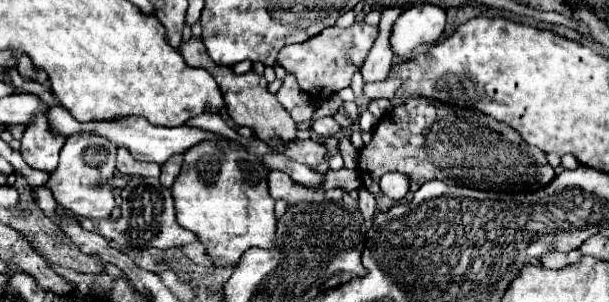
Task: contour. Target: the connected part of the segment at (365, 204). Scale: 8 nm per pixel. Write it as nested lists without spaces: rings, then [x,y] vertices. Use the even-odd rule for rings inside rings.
[[[360,188],[358,194],[360,194],[360,198],[358,198],[358,208],[360,208],[364,220],[372,220],[374,212],[376,212],[376,200],[374,200],[374,194],[370,194],[366,188]]]

